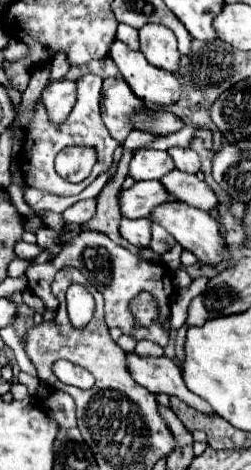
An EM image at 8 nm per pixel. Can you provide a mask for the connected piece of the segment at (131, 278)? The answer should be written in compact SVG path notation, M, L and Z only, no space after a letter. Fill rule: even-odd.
M81 231L79 237L73 239L71 243L67 243L57 257L53 257L51 261L45 261L45 263L31 265L31 269L27 273L29 291L33 291L37 297L41 297L51 311L59 307L57 297L51 293L51 281L57 275L57 271L63 269L63 267L67 267L67 265L79 269L85 275L87 283L93 285L95 289L99 289L99 293L103 295L103 299L105 299L105 323L107 323L107 327L119 327L125 335L131 335L135 341L147 339L147 341L153 341L153 343L157 343L161 347L167 345L169 331L163 327L163 323L171 315L169 299L173 295L173 277L171 277L171 271L161 261L145 261L139 255L133 255L127 249L119 247L117 243L113 243L105 233L99 233L99 231ZM141 291L151 293L153 299L157 301L157 307L159 307L159 317L149 327L137 325L135 317L131 313L131 307L129 307L131 299L135 295L139 295Z

